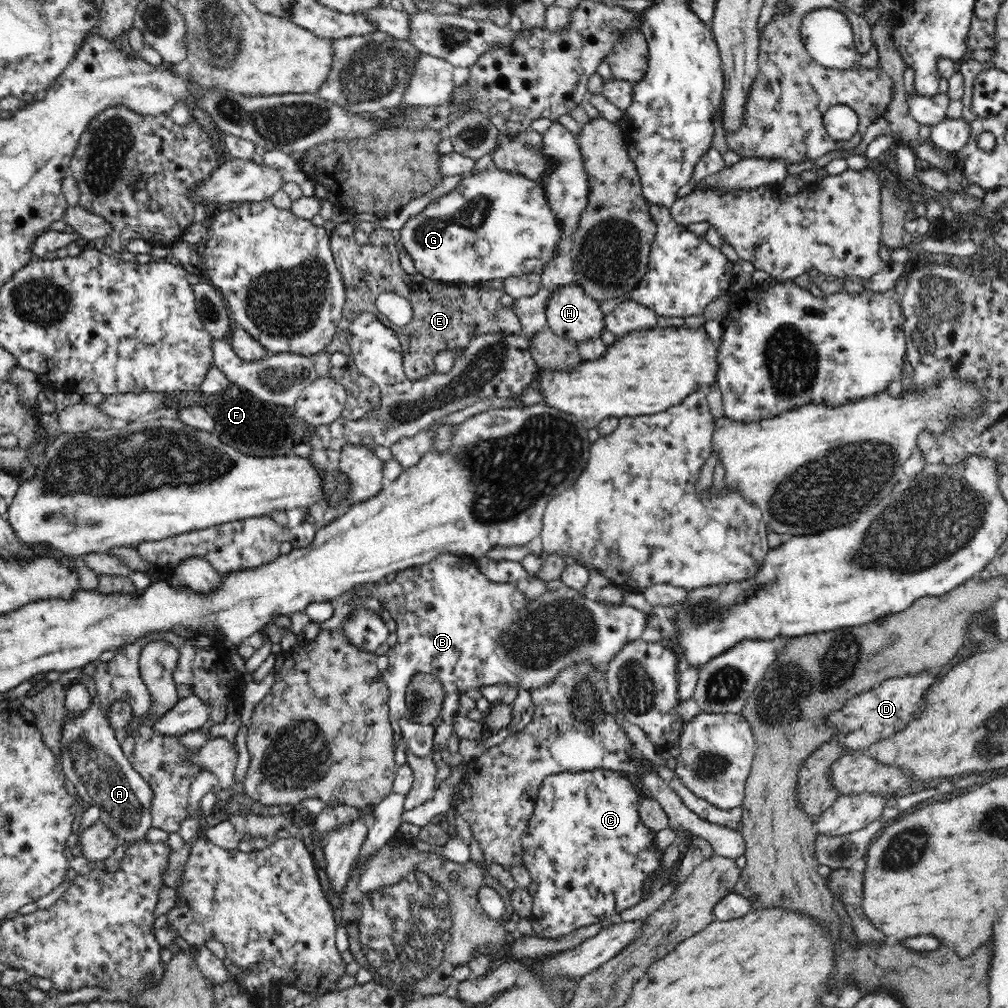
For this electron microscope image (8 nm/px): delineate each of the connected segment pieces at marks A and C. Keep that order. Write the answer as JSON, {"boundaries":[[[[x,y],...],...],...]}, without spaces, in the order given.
{"boundaries":[[[[97,695],[91,698],[90,706],[84,712],[74,718],[64,716],[58,737],[62,772],[74,784],[81,800],[88,808],[100,809],[100,821],[121,843],[143,838],[152,827],[152,789],[124,756]]],[[[594,769],[588,775],[585,772],[561,772],[546,776],[542,780],[542,784],[538,788],[533,816],[530,818],[527,830],[522,836],[522,849],[524,849],[523,864],[531,877],[531,884],[528,886],[527,891],[533,898],[533,907],[529,919],[535,930],[535,934],[539,938],[546,938],[548,940],[561,939],[563,936],[568,936],[571,932],[574,932],[574,930],[610,919],[613,914],[620,915],[623,910],[633,907],[645,899],[642,897],[642,887],[644,887],[644,882],[647,878],[661,866],[660,860],[663,858],[663,852],[653,850],[651,846],[655,834],[641,822],[639,816],[640,795],[637,795],[636,788],[628,779],[626,773],[626,771]]]]}

